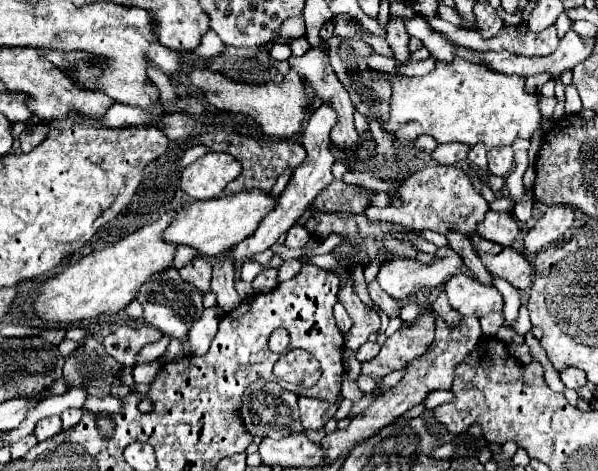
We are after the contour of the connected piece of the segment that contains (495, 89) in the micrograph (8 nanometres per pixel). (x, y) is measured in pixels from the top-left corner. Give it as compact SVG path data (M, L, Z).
M453 60L453 62L437 62L435 70L431 70L429 74L425 76L417 76L417 78L407 78L407 76L393 76L393 94L391 94L391 118L383 124L383 128L387 132L393 132L395 138L399 142L407 142L407 140L415 140L417 136L421 134L431 134L439 144L443 142L465 142L469 146L475 146L477 142L485 144L487 150L491 150L491 146L511 146L515 138L531 138L543 124L543 114L539 110L539 96L537 94L529 94L527 88L525 88L525 78L523 76L507 76L507 74L499 74L495 70L489 70L481 64L473 64L473 62L467 62L467 60Z

